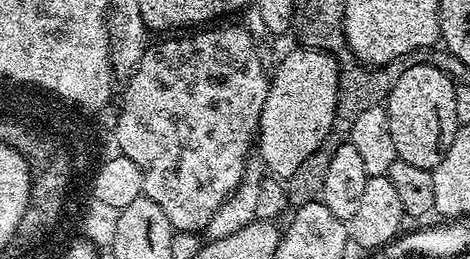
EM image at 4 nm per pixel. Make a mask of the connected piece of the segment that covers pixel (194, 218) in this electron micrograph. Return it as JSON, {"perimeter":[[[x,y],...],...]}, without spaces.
{"perimeter":[[[224,22],[219,26],[204,26],[199,30],[177,35],[175,38],[157,39],[160,40],[157,44],[149,43],[128,76],[130,78],[128,85],[124,88],[124,101],[120,104],[120,117],[116,120],[116,144],[120,147],[117,148],[119,155],[130,158],[130,162],[138,165],[138,170],[142,170],[144,195],[150,198],[150,202],[155,202],[162,209],[162,214],[170,218],[170,226],[180,234],[203,233],[208,227],[211,216],[239,186],[240,179],[243,178],[243,168],[246,166],[249,153],[253,151],[254,141],[260,131],[262,106],[268,97],[270,72],[264,69],[264,60],[260,57],[259,50],[256,49],[259,48],[257,40],[239,23],[236,23],[237,25],[228,23],[232,22]]]}

